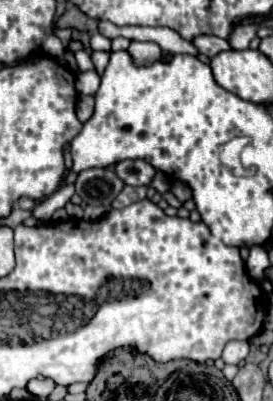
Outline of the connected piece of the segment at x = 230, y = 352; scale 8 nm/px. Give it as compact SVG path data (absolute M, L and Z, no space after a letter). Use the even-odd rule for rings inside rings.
M229 342L223 350L223 362L225 364L241 364L249 354L249 342Z

